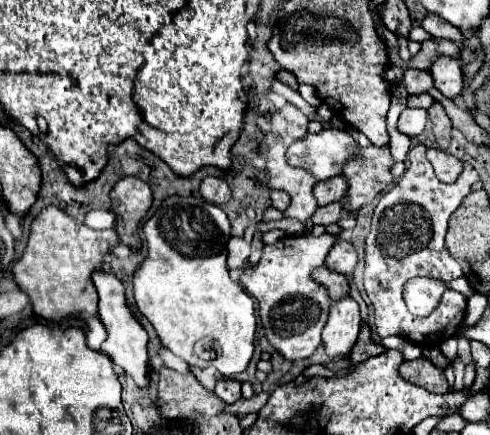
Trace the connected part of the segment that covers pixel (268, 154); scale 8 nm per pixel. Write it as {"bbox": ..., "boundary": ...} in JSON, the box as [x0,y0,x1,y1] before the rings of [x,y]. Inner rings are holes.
{"bbox":[256,103,316,225],"boundary":[[[286,103],[282,109],[278,109],[276,113],[270,113],[270,115],[266,115],[266,121],[268,121],[268,125],[270,125],[270,131],[266,131],[266,133],[262,133],[260,131],[260,135],[262,135],[262,143],[260,143],[260,147],[258,147],[258,155],[266,161],[264,163],[264,169],[258,173],[258,177],[256,177],[256,185],[260,185],[260,187],[268,187],[270,191],[286,191],[290,197],[292,197],[292,205],[290,205],[290,209],[284,213],[286,217],[290,217],[290,219],[296,219],[296,221],[300,221],[302,225],[306,225],[306,221],[308,221],[308,217],[316,211],[316,199],[314,199],[314,195],[312,195],[312,187],[314,187],[314,175],[310,175],[310,173],[304,173],[302,169],[294,169],[294,167],[288,167],[288,163],[286,163],[286,149],[288,149],[288,145],[292,143],[292,141],[296,141],[296,139],[300,139],[302,135],[306,135],[308,133],[308,119],[306,119],[306,115],[298,109],[298,107],[294,107],[292,103]]]}

